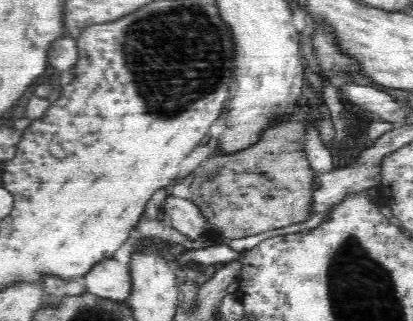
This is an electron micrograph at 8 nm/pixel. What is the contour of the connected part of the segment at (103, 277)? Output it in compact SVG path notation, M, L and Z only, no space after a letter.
M114 258L95 264L83 278L86 291L102 300L126 303L126 298L132 293L132 278L128 266Z

